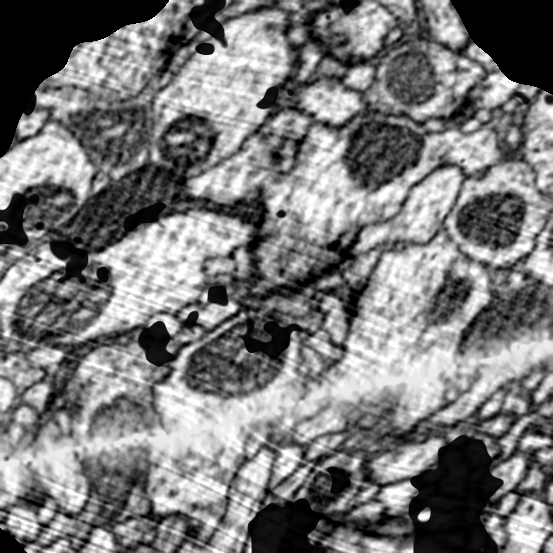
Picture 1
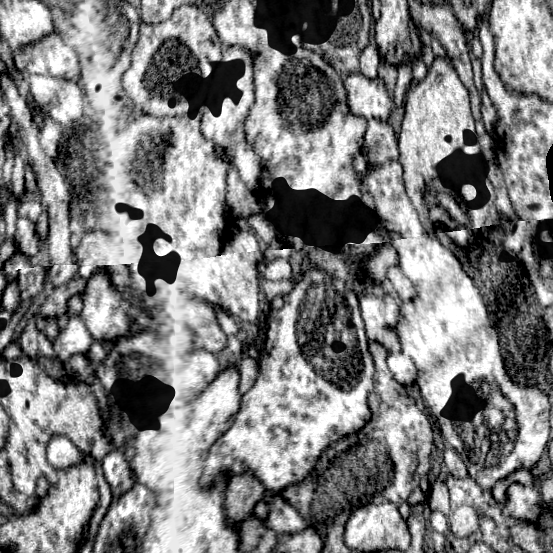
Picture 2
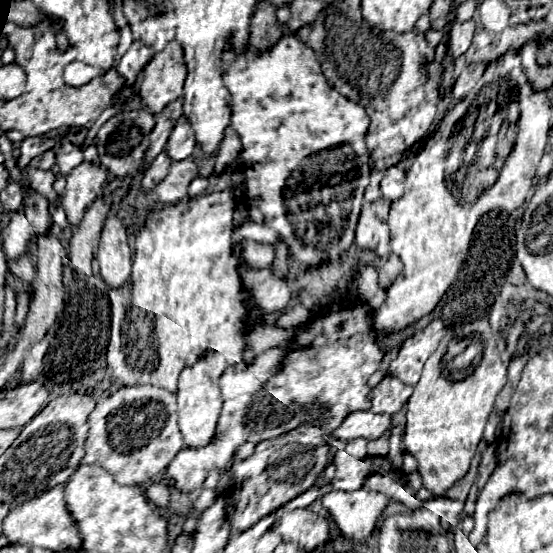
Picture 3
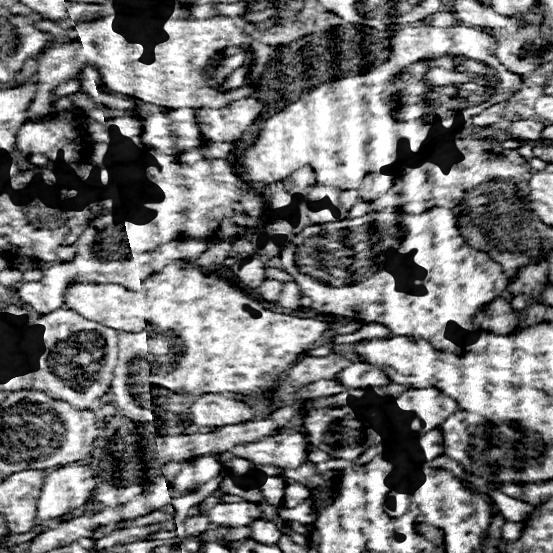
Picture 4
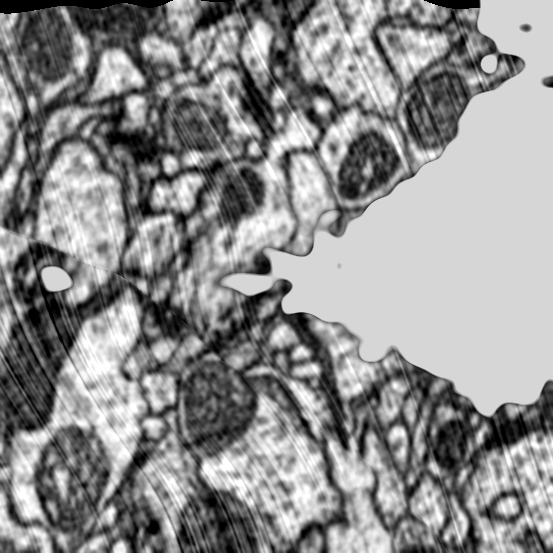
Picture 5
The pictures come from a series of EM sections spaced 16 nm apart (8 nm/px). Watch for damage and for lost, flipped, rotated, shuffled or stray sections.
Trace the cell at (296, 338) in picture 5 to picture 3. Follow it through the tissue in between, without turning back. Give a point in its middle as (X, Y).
(269, 291)

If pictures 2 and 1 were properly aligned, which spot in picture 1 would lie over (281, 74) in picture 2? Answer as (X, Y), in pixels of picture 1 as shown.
(412, 156)

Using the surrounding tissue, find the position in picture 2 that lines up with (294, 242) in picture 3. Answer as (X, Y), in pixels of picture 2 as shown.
(306, 283)

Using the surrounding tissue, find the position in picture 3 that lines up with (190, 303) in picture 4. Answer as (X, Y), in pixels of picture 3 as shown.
(210, 332)

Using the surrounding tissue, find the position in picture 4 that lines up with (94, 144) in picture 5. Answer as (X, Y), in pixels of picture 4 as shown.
(83, 98)

